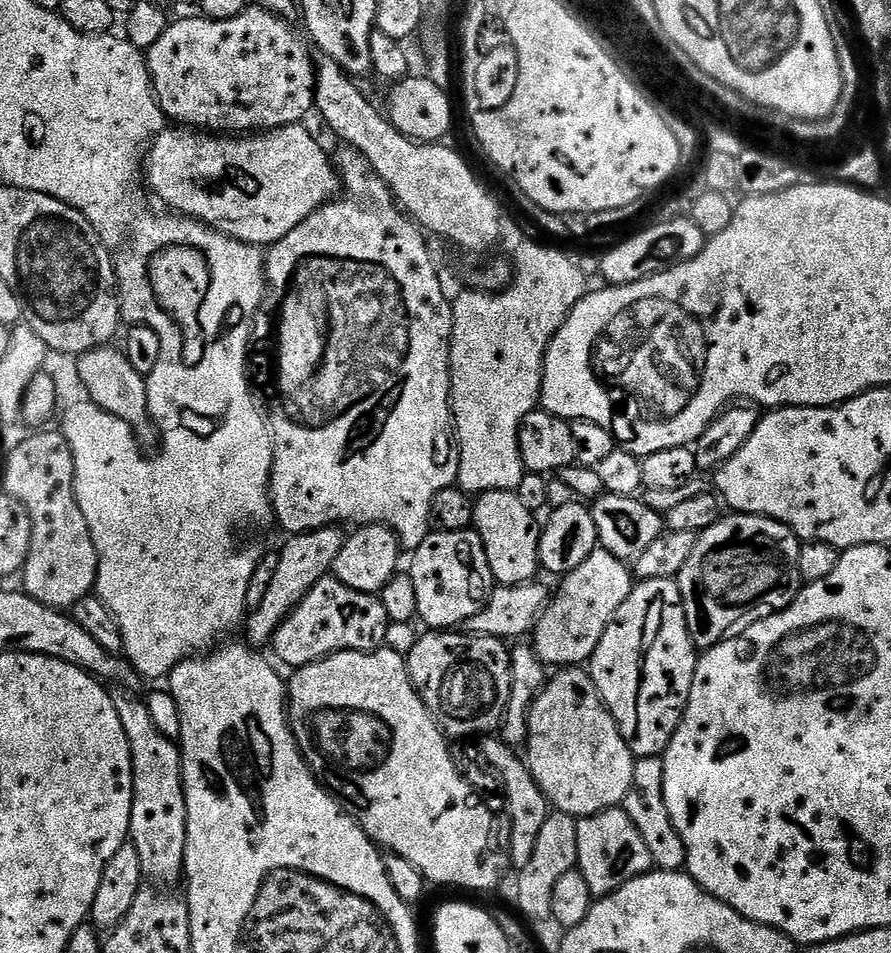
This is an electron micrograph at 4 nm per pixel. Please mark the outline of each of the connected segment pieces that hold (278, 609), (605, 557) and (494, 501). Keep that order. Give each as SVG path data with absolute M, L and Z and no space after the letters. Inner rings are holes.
M339 527L315 528L312 532L298 532L287 537L288 541L281 546L277 552L272 552L263 557L256 566L256 573L250 582L250 590L248 591L248 606L246 615L242 621L243 631L248 631L246 637L247 643L252 646L267 645L275 636L276 631L280 629L280 623L283 622L293 610L302 602L304 595L309 592L319 580L332 572L334 562L338 558L338 554L342 550L346 539L345 533L340 533Z
M597 546L590 558L563 577L559 584L560 589L554 592L548 607L537 619L534 651L548 666L584 666L591 661L598 642L602 642L606 626L610 626L614 614L618 614L618 606L630 598L634 572L625 561Z
M515 491L481 492L474 500L474 530L482 538L482 546L486 550L486 562L490 562L493 581L497 585L527 584L540 568L540 529L536 524L537 517L516 497Z

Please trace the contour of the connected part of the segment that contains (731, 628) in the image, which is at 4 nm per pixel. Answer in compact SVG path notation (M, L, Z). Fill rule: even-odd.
M728 514L717 520L714 526L699 533L694 550L690 558L686 558L686 566L682 566L678 577L688 633L697 649L707 650L721 644L757 613L764 614L769 610L781 612L783 608L787 608L802 587L798 570L800 546L801 541L785 524L772 520L769 516Z

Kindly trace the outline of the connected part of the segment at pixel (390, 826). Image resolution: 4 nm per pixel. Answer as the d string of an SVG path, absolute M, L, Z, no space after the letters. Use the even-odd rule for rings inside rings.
M381 646L374 652L336 652L324 660L307 664L304 668L297 668L291 673L286 684L286 703L288 706L288 722L292 726L292 733L317 780L339 800L344 809L349 812L362 826L362 830L372 839L373 844L381 849L390 850L391 855L406 858L410 866L414 866L423 874L425 881L432 884L449 884L452 888L473 888L476 892L484 892L492 888L500 880L504 867L509 867L508 833L510 824L503 815L495 816L486 805L480 804L478 797L472 793L472 788L460 777L456 764L452 761L452 752L448 749L449 741L440 731L436 719L428 713L428 708L412 685L408 673L408 661L389 646Z

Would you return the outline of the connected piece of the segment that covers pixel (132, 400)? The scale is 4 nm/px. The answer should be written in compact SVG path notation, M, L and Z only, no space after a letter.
M105 346L85 352L75 361L80 371L80 380L88 391L87 399L96 404L101 413L107 414L113 420L121 420L130 425L141 445L157 443L158 432L148 414L148 381L124 356L123 351L116 346Z

